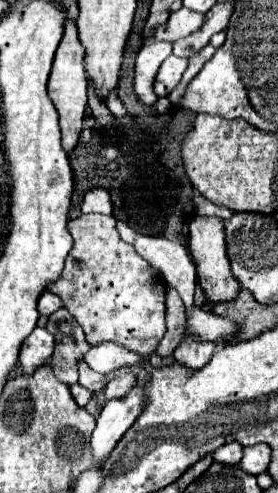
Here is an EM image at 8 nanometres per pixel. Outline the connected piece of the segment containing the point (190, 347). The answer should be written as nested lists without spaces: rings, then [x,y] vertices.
[[[185,335],[185,339],[175,349],[173,357],[177,361],[181,361],[183,365],[187,365],[189,369],[197,371],[211,359],[213,351],[215,351],[215,343],[211,343],[211,341],[197,341],[197,337],[193,337],[193,335]]]

